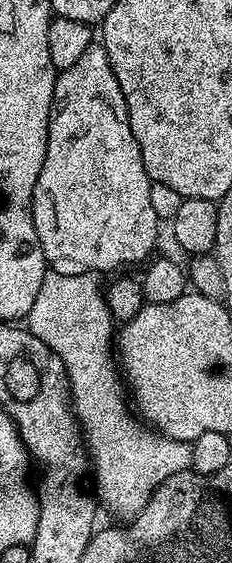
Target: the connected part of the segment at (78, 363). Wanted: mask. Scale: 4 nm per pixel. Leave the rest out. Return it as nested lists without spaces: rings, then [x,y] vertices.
[[[45,273],[42,288],[38,288],[38,300],[34,300],[30,322],[33,322],[31,325],[34,327],[35,334],[58,355],[68,373],[68,389],[72,391],[72,408],[76,412],[76,419],[80,422],[94,474],[96,470],[95,497],[103,509],[105,506],[110,513],[121,514],[125,520],[128,520],[140,514],[142,508],[146,508],[146,504],[152,499],[152,494],[163,482],[170,480],[170,476],[191,467],[192,444],[158,434],[134,417],[126,401],[126,394],[122,389],[122,374],[114,357],[114,319],[108,307],[106,290],[102,282],[100,286],[100,278],[99,273],[74,276]]]

